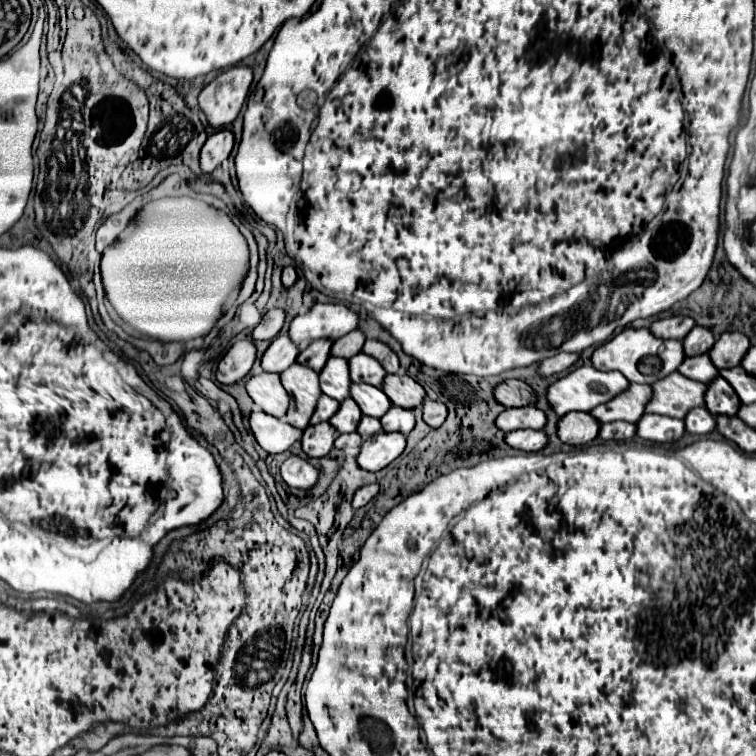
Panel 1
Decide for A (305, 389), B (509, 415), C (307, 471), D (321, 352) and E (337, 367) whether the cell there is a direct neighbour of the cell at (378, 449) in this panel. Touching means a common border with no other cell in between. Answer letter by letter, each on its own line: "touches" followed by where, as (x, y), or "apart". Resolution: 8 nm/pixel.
A: apart
B: apart
C: apart
D: apart
E: apart

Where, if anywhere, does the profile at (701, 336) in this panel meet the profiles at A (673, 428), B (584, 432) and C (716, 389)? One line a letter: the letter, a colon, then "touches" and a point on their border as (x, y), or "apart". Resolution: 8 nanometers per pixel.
A: apart
B: apart
C: apart

